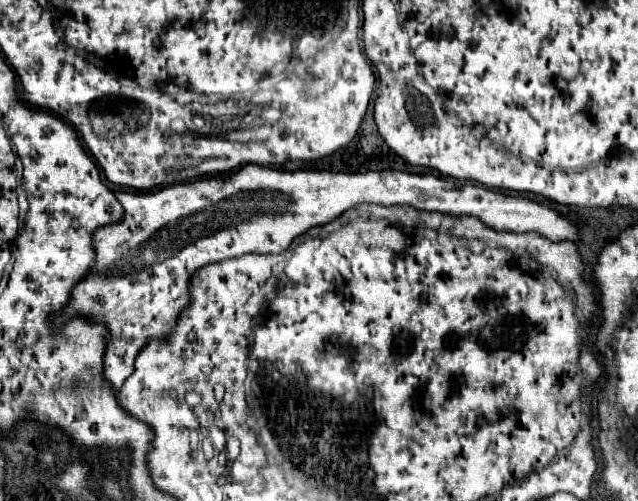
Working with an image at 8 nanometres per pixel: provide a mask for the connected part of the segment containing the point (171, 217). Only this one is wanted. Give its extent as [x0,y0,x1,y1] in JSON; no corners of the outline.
[49,164,579,390]

